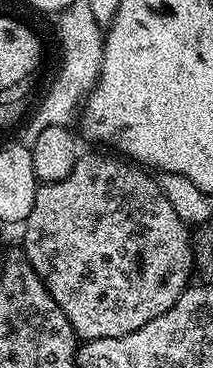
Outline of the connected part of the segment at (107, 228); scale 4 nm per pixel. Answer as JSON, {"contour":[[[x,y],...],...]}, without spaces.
{"contour":[[[81,152],[78,163],[74,163],[74,171],[70,175],[66,175],[66,179],[55,181],[49,185],[41,184],[34,195],[34,207],[30,207],[30,215],[22,223],[22,230],[24,229],[23,251],[30,259],[34,271],[38,271],[46,291],[50,291],[54,303],[58,303],[58,307],[62,307],[62,315],[66,315],[66,319],[70,319],[70,327],[74,327],[77,338],[81,342],[130,335],[134,331],[138,331],[138,327],[146,327],[146,323],[150,323],[150,319],[158,319],[158,315],[162,315],[162,311],[170,311],[170,307],[174,307],[174,303],[178,303],[178,299],[184,294],[185,289],[189,288],[188,276],[192,273],[192,261],[194,265],[194,245],[192,249],[192,241],[188,238],[189,226],[185,225],[182,219],[178,219],[178,211],[174,211],[174,207],[170,207],[170,199],[166,199],[166,195],[160,190],[159,180],[155,176],[149,175],[143,168],[137,167],[119,156],[104,153]]]}

